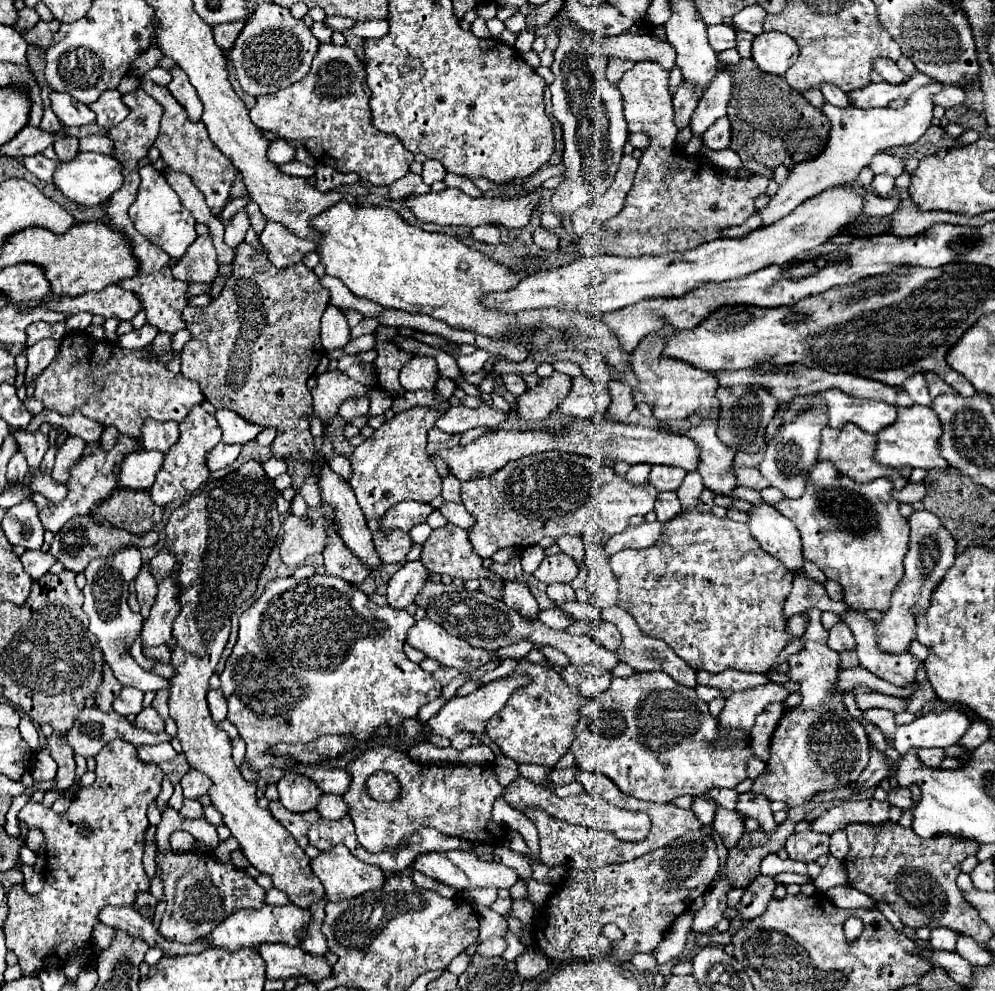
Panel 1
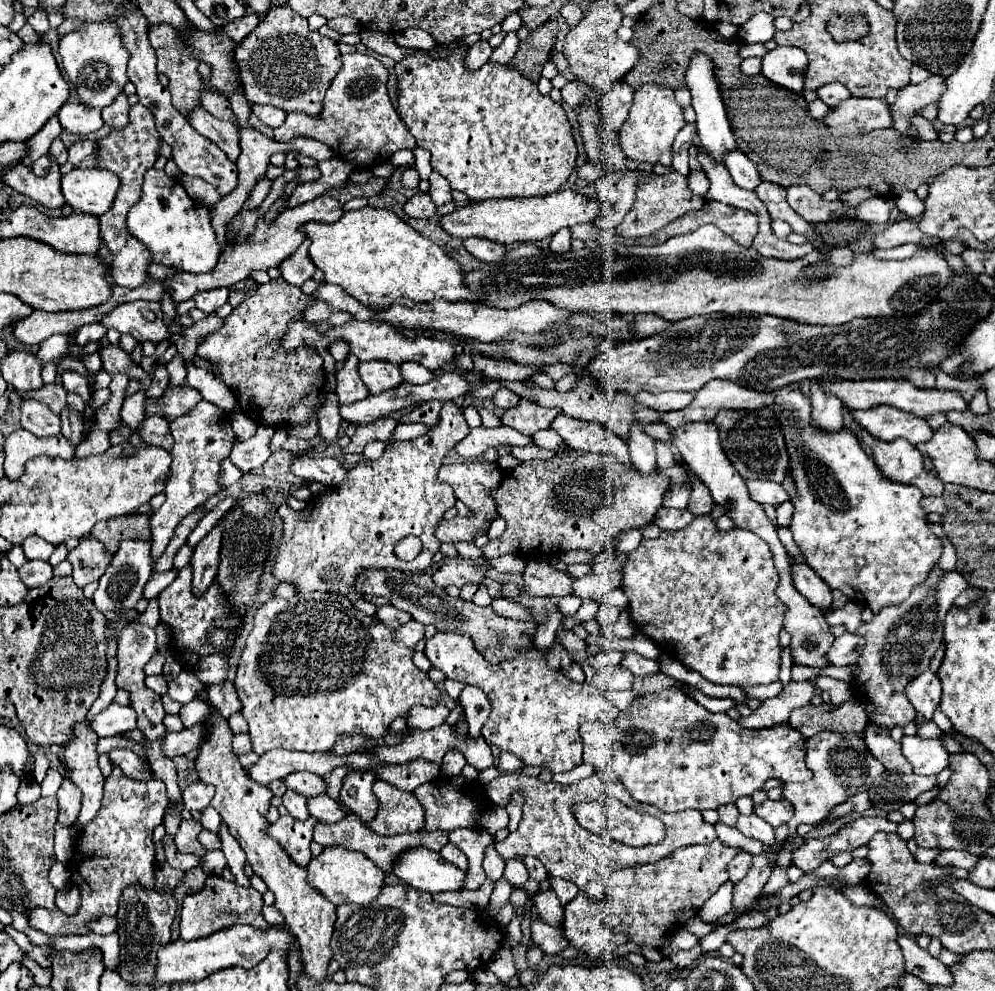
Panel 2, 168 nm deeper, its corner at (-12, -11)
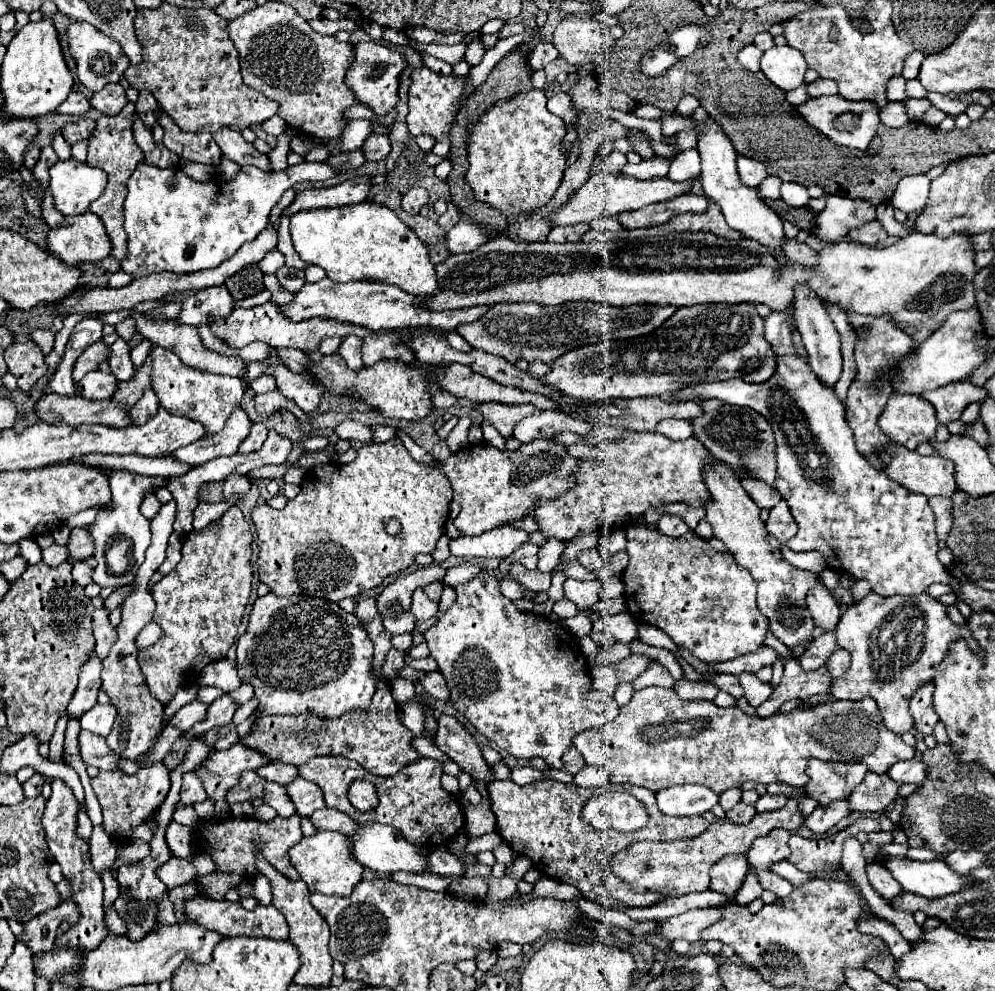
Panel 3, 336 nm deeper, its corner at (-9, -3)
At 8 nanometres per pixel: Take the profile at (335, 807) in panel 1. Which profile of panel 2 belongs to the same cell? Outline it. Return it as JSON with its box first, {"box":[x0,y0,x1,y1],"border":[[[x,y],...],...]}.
{"box":[308,795,346,823],"border":[[[318,795],[308,799],[308,809],[310,809],[310,815],[322,823],[336,823],[346,817],[340,803],[328,795]]]}

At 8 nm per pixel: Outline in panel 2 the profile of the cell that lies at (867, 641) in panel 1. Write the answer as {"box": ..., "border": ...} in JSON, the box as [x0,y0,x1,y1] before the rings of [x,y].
{"box":[904,671,940,723],"border":[[[924,671],[922,675],[918,675],[914,681],[910,681],[904,689],[908,701],[914,705],[914,709],[918,711],[918,719],[916,723],[922,721],[930,721],[934,709],[940,703],[940,679],[932,673],[932,671]]]}

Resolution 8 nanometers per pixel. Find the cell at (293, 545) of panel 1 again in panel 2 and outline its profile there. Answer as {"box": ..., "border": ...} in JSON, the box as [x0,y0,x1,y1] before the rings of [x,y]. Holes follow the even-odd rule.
{"box":[274,401,470,601],"border":[[[444,401],[444,407],[440,411],[440,419],[436,425],[428,427],[428,431],[422,437],[410,439],[410,441],[396,441],[390,443],[382,457],[376,461],[362,461],[356,467],[350,469],[348,483],[342,483],[340,487],[328,489],[324,495],[314,497],[308,501],[306,509],[294,511],[286,503],[276,509],[276,513],[284,521],[284,533],[280,539],[280,553],[274,559],[274,577],[280,581],[294,583],[298,591],[336,591],[346,595],[348,599],[356,601],[362,595],[352,589],[354,577],[358,571],[366,567],[380,567],[380,569],[398,569],[398,571],[426,571],[432,565],[432,555],[438,551],[440,541],[434,535],[436,523],[442,519],[442,515],[454,507],[456,497],[450,485],[444,485],[436,479],[436,471],[442,465],[444,455],[468,435],[470,427],[464,419],[462,409],[454,401]],[[408,535],[418,535],[422,541],[422,551],[414,561],[404,561],[396,557],[394,547],[398,541],[402,541]]]}

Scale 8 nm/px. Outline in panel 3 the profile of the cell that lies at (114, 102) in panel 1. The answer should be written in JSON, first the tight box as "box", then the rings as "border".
{"box":[91,83,127,115],"border":[[[109,83],[91,97],[91,105],[105,115],[117,115],[127,105],[127,97],[119,83]]]}

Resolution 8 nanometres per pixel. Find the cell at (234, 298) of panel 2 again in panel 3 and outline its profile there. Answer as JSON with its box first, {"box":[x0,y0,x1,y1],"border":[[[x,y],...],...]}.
{"box":[225,263,263,299],"border":[[[253,263],[237,271],[235,275],[225,279],[225,287],[229,289],[233,299],[247,299],[251,295],[257,295],[263,291],[263,273]]]}

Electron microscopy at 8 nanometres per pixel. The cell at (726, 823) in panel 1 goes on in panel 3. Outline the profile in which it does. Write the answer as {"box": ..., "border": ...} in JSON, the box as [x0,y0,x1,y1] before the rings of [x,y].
{"box":[709,855,749,895],"border":[[[727,855],[721,861],[717,861],[711,871],[711,885],[709,891],[723,893],[723,895],[733,895],[739,891],[745,875],[749,871],[749,863],[745,855]]]}

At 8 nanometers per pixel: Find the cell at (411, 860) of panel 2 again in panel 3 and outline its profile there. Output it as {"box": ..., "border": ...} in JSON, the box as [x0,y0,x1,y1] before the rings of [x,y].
{"box":[349,823,425,875],"border":[[[359,823],[359,829],[349,835],[351,849],[349,853],[357,863],[363,867],[369,867],[371,871],[391,875],[395,871],[415,871],[421,873],[421,867],[425,867],[425,855],[421,855],[421,847],[413,847],[413,843],[405,843],[401,835],[397,835],[397,829],[381,823]]]}

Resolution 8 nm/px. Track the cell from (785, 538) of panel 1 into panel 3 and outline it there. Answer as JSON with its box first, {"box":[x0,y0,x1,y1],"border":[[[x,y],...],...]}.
{"box":[807,583,841,631],"border":[[[817,583],[817,587],[813,587],[813,591],[809,591],[807,609],[811,611],[811,617],[817,627],[821,627],[825,631],[835,631],[841,611],[839,611],[839,603],[835,601],[831,591],[823,583]]]}

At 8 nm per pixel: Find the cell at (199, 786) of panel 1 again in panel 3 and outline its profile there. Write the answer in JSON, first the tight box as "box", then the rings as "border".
{"box":[181,771,207,805],"border":[[[193,771],[185,773],[183,775],[183,787],[181,787],[181,803],[183,805],[195,805],[203,799],[207,799],[207,795],[205,795],[201,779],[197,779],[197,775]]]}

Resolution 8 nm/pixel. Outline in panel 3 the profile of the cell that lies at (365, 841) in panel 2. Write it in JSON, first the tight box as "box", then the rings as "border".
{"box":[311,807,357,835],"border":[[[329,807],[325,809],[319,809],[311,815],[311,821],[317,829],[327,829],[327,831],[339,831],[343,835],[353,835],[353,831],[357,829],[357,823],[347,817],[345,813],[341,811],[333,811]]]}

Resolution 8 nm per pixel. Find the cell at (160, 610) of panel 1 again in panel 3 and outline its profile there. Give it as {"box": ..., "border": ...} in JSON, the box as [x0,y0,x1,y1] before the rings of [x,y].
{"box":[225,473,251,499],"border":[[[233,473],[225,479],[225,499],[231,499],[231,495],[245,495],[247,491],[251,489],[251,483],[247,481],[245,475],[239,475],[239,473]]]}

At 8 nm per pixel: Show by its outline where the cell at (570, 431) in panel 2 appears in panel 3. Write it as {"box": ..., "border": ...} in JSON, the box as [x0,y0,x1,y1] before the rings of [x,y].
{"box":[513,411,593,443],"border":[[[543,411],[543,413],[535,413],[521,419],[513,435],[521,443],[529,443],[533,439],[553,439],[555,435],[563,431],[587,435],[591,433],[591,429],[593,427],[589,427],[589,423],[581,423],[577,419],[565,419],[565,415],[557,415],[557,411]]]}

